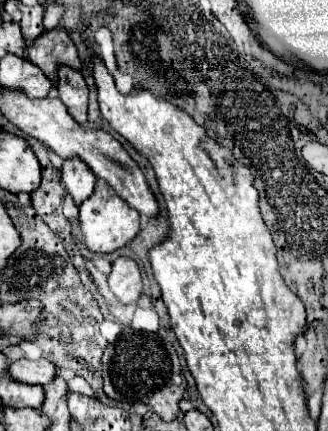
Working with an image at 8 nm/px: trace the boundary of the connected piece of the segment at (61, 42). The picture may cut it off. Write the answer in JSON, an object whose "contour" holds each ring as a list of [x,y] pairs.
{"contour":[[[63,28],[41,34],[35,42],[29,44],[29,60],[43,70],[43,74],[53,82],[53,94],[57,88],[57,68],[69,66],[81,70],[77,48],[69,34]]]}

